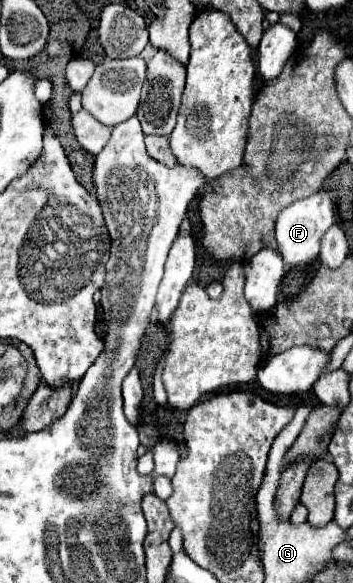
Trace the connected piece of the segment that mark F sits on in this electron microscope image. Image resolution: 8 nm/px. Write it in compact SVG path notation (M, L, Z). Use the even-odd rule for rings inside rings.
M321 189L315 195L301 199L297 203L289 205L287 209L283 209L279 219L277 219L275 237L277 237L279 251L283 253L281 257L283 257L285 265L299 267L299 265L307 265L307 263L315 261L319 255L319 241L331 225L333 225L333 201L325 189Z

